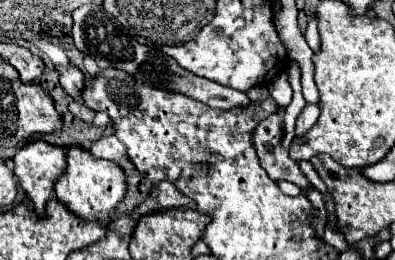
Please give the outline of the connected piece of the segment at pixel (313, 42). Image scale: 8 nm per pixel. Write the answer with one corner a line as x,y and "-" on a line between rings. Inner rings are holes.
309,16
309,26
307,26
307,32
305,32
305,40
307,40
307,44
313,52
319,52
321,36
319,36
319,28
317,28
317,18
313,18
313,16

